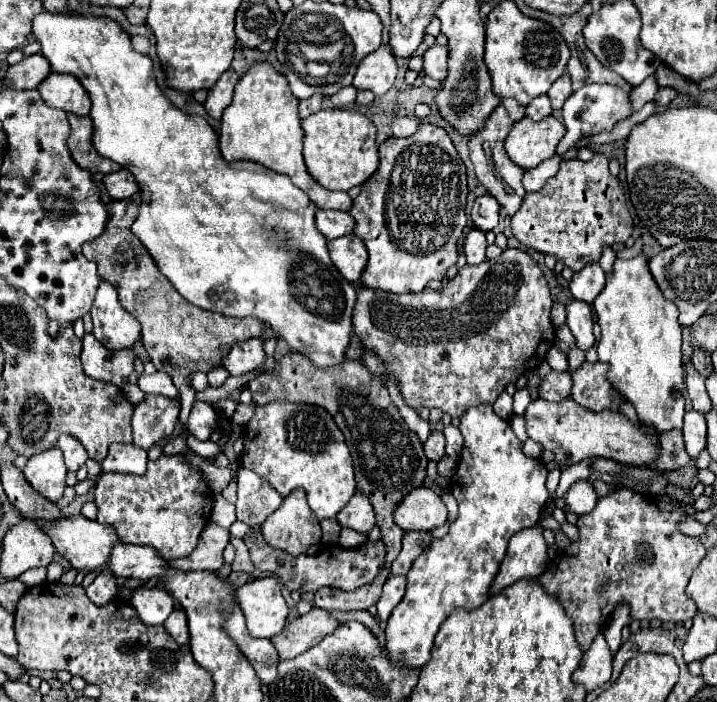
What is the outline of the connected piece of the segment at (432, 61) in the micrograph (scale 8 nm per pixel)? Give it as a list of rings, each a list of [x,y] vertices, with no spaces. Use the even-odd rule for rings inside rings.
[[[433,45],[427,49],[423,55],[423,73],[437,81],[443,81],[447,75],[447,55],[449,51],[443,45]]]

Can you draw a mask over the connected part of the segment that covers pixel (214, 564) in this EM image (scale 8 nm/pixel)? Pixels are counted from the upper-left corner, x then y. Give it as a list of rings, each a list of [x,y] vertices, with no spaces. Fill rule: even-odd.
[[[209,523],[205,527],[205,533],[201,533],[201,541],[197,543],[197,549],[185,559],[167,561],[167,565],[173,565],[173,569],[181,571],[217,571],[223,565],[223,549],[229,543],[229,531]]]

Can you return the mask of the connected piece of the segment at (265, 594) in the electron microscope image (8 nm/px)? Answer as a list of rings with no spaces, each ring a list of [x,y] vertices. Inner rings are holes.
[[[269,575],[247,581],[237,589],[237,601],[245,613],[247,629],[253,637],[271,639],[283,631],[289,609],[275,577]]]

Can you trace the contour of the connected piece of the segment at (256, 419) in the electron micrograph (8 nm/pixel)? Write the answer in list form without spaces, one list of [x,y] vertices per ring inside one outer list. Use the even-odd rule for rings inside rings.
[[[279,399],[269,405],[257,405],[253,417],[245,425],[241,465],[263,477],[281,497],[303,487],[307,503],[317,519],[335,517],[355,493],[353,461],[345,437],[333,417],[317,405]]]

